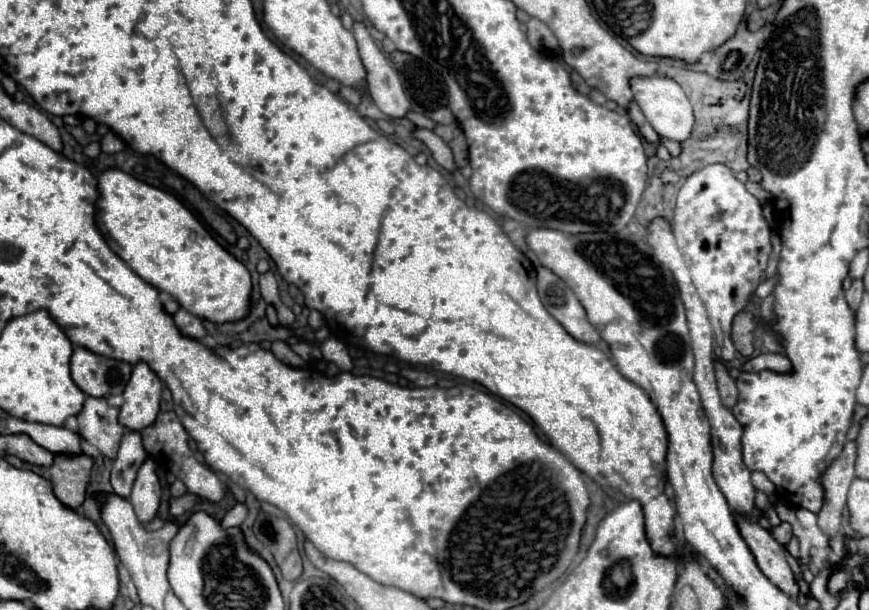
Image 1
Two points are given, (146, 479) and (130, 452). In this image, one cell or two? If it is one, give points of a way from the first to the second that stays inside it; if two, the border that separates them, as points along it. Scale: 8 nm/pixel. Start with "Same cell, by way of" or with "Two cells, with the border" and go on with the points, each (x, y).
Two cells, with the border (129, 498), (137, 473), (139, 472), (141, 465), (149, 458)

